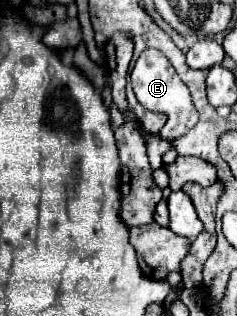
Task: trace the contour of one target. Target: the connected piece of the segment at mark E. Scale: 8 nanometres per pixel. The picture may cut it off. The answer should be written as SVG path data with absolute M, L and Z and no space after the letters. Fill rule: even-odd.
M145 49L141 53L141 57L133 65L131 83L133 83L133 91L137 95L137 101L145 109L167 115L167 123L159 133L163 139L177 139L177 137L185 135L199 121L199 113L197 113L197 109L195 109L195 105L191 101L189 89L179 79L179 75L173 71L173 65L169 63L169 59L165 59L165 55L161 51Z

